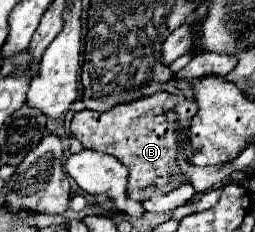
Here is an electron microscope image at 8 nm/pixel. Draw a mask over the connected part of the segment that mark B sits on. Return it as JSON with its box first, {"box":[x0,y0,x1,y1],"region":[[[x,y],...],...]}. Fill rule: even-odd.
{"box":[71,92,197,190],"region":[[[169,92],[153,94],[145,100],[133,102],[133,104],[119,104],[113,106],[107,112],[93,112],[93,110],[81,110],[71,120],[71,132],[73,136],[89,150],[111,154],[119,158],[129,168],[129,186],[127,190],[143,190],[151,184],[157,184],[161,190],[171,190],[167,184],[167,178],[171,174],[177,176],[177,180],[187,180],[181,170],[177,168],[175,156],[177,156],[177,132],[167,124],[163,110],[175,110],[179,114],[181,128],[189,126],[189,118],[197,112],[197,104],[185,96],[175,96]]]}

